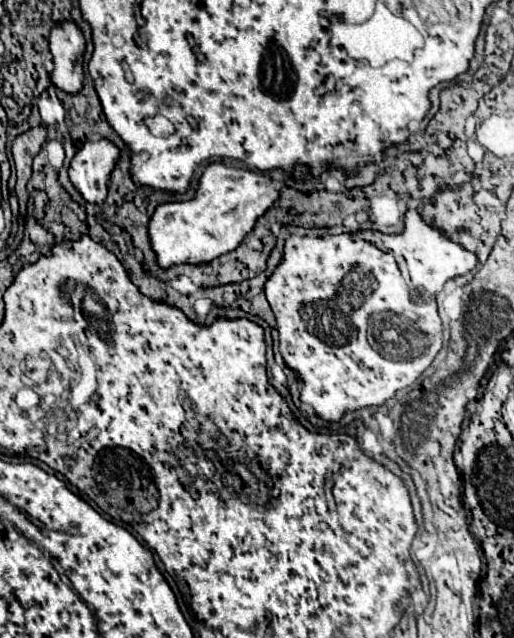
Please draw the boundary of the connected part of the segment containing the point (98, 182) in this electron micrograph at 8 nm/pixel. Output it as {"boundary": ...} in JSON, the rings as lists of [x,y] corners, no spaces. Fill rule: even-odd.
{"boundary":[[[109,139],[89,141],[73,157],[69,177],[89,203],[103,203],[113,169],[121,157],[119,147]]]}

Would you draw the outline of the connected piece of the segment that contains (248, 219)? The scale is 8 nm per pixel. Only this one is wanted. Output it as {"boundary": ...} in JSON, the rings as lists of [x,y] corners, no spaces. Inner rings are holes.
{"boundary":[[[219,161],[209,163],[193,199],[163,203],[153,213],[149,237],[159,267],[167,269],[177,263],[199,265],[237,249],[243,237],[251,233],[257,217],[261,217],[277,199],[279,191],[273,187],[269,175],[255,175],[255,171],[227,167]]]}

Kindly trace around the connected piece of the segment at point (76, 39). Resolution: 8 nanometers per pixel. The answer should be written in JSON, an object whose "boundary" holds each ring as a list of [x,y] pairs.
{"boundary":[[[73,21],[57,23],[49,37],[49,49],[55,63],[51,73],[53,85],[67,93],[77,93],[83,85],[83,31]]]}

